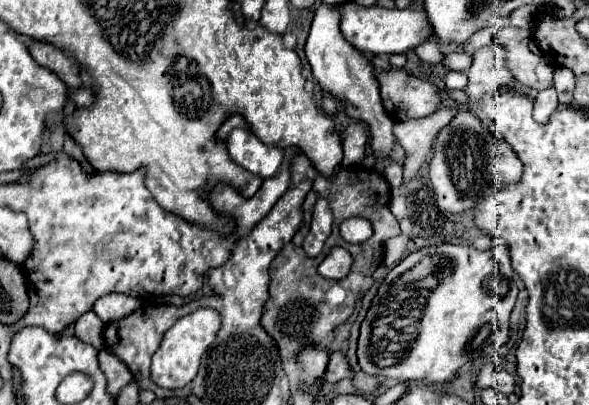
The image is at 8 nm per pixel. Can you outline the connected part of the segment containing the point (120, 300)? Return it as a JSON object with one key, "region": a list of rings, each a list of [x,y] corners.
{"region":[[[109,293],[109,295],[99,297],[93,303],[93,313],[99,315],[105,323],[111,323],[111,321],[117,321],[121,317],[127,317],[137,307],[141,307],[141,301],[137,297],[129,297],[129,295],[121,295],[121,293]]]}

